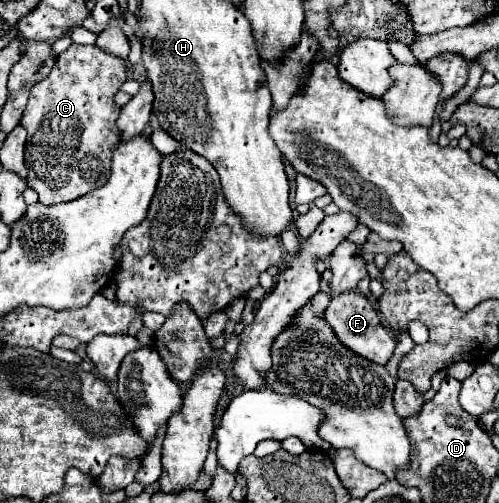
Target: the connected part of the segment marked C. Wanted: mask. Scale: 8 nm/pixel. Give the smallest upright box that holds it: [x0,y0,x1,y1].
[22,44,126,204]

